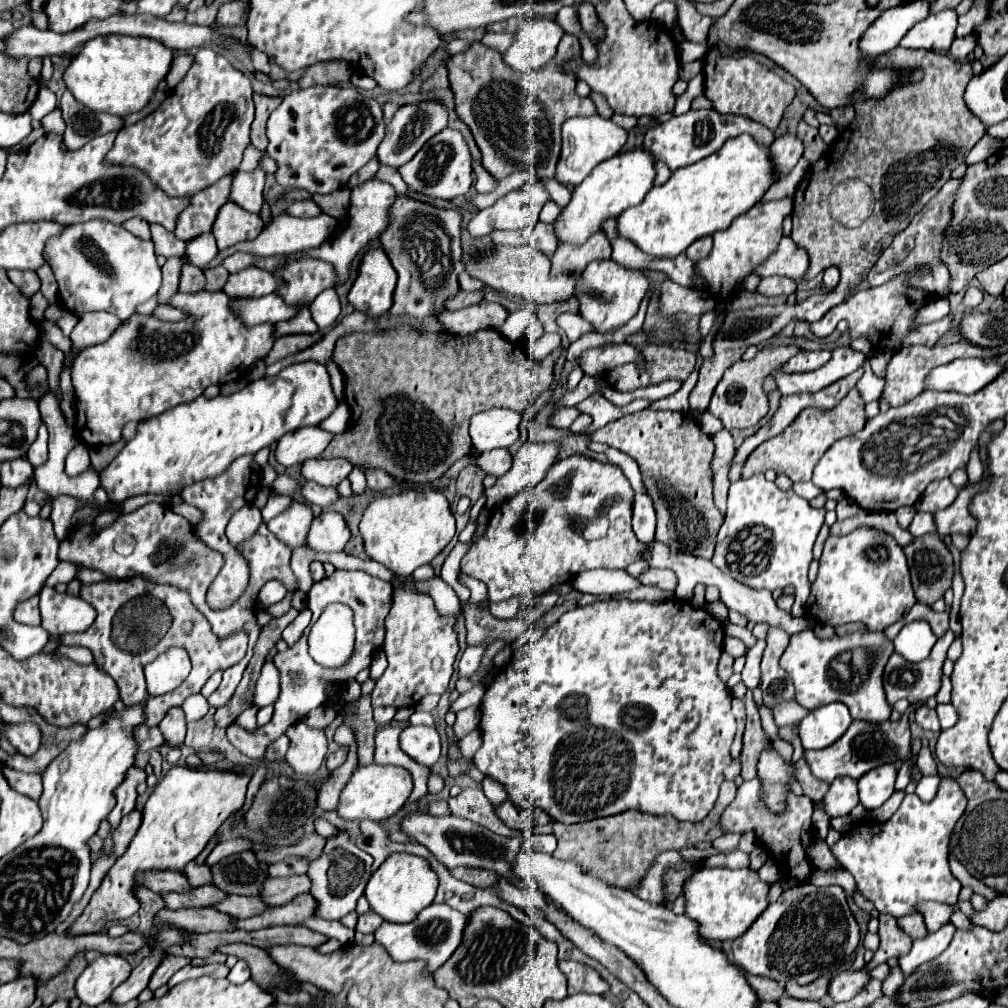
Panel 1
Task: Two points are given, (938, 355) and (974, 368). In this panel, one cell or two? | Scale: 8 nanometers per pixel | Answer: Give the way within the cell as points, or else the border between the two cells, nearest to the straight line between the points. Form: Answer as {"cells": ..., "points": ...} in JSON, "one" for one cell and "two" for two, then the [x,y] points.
{"cells":"two","points":[[925,390],[925,376],[928,376],[928,373],[934,367],[939,367],[940,365],[951,363],[952,361],[954,361],[954,359],[984,358]]}

